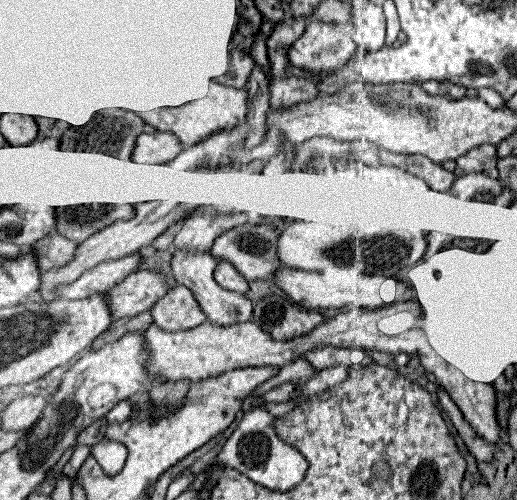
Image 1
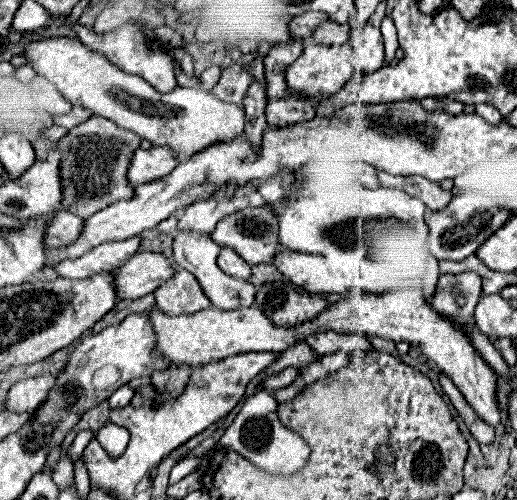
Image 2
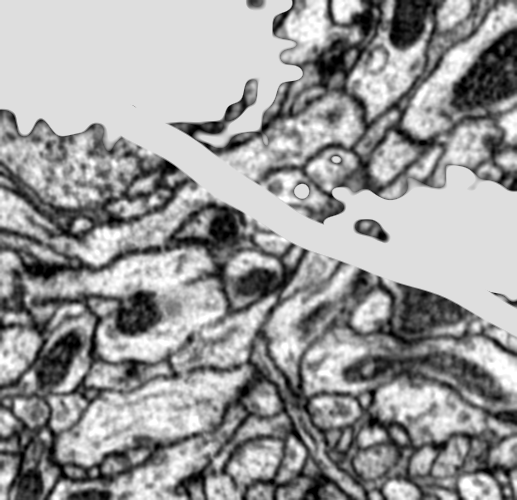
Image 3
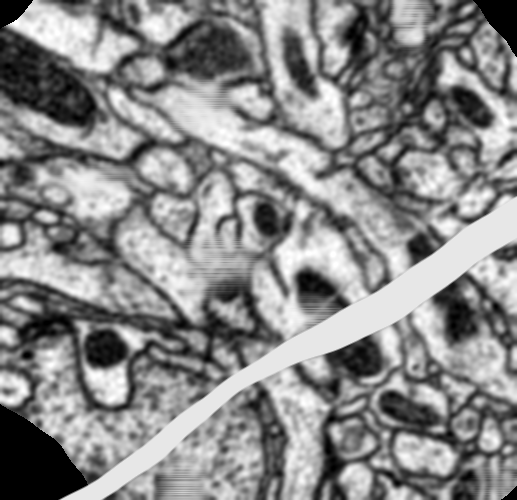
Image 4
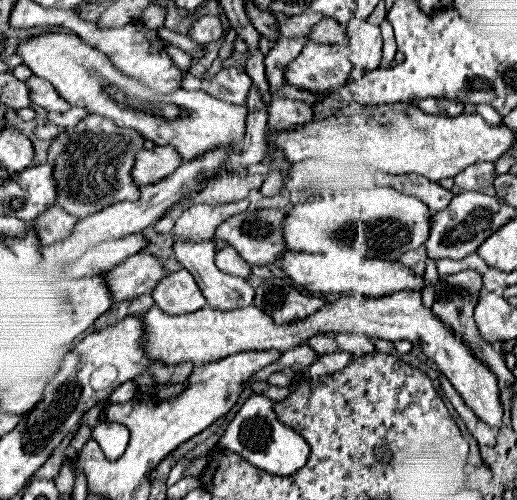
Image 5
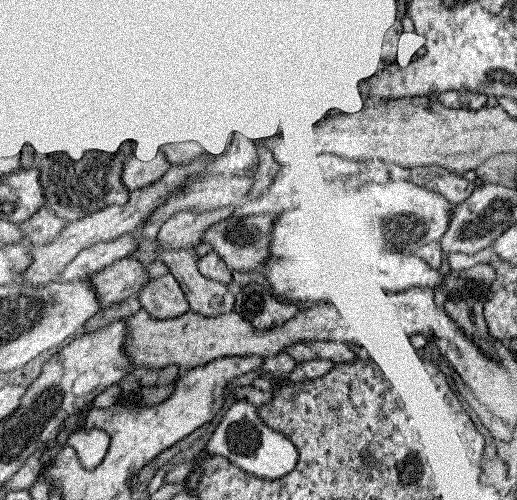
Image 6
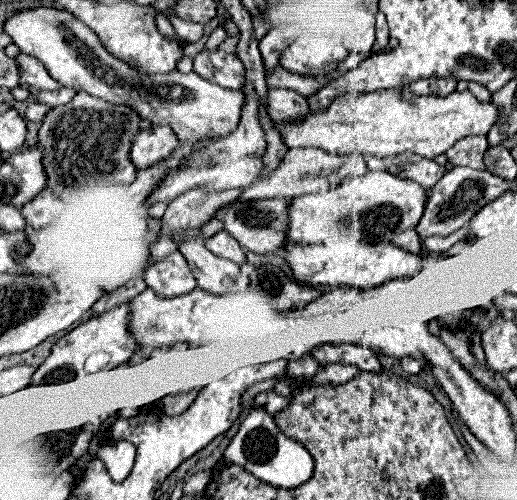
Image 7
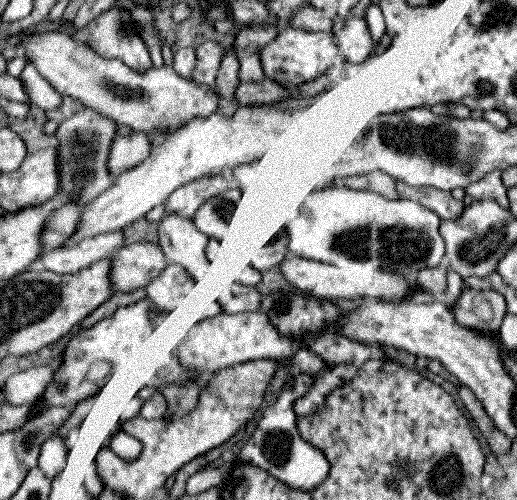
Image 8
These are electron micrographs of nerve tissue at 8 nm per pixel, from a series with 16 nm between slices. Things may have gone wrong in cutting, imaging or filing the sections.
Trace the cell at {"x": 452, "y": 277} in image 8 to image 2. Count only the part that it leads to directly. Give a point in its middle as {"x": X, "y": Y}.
{"x": 430, "y": 280}

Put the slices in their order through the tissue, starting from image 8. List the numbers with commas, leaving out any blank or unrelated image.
8, 4, 2, 1, 5, 6, 7, 3

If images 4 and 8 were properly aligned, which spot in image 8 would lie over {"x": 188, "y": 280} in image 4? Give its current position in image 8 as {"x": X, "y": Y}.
{"x": 249, "y": 329}

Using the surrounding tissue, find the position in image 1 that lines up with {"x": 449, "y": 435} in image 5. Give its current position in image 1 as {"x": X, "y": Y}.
{"x": 447, "y": 452}

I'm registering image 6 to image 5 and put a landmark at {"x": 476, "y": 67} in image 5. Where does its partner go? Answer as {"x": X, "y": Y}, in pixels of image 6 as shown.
{"x": 498, "y": 59}

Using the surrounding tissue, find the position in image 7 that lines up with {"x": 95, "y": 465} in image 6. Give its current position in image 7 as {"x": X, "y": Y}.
{"x": 124, "y": 478}

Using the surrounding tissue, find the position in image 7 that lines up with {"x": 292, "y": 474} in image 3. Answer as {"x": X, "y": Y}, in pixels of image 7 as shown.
{"x": 281, "y": 29}

